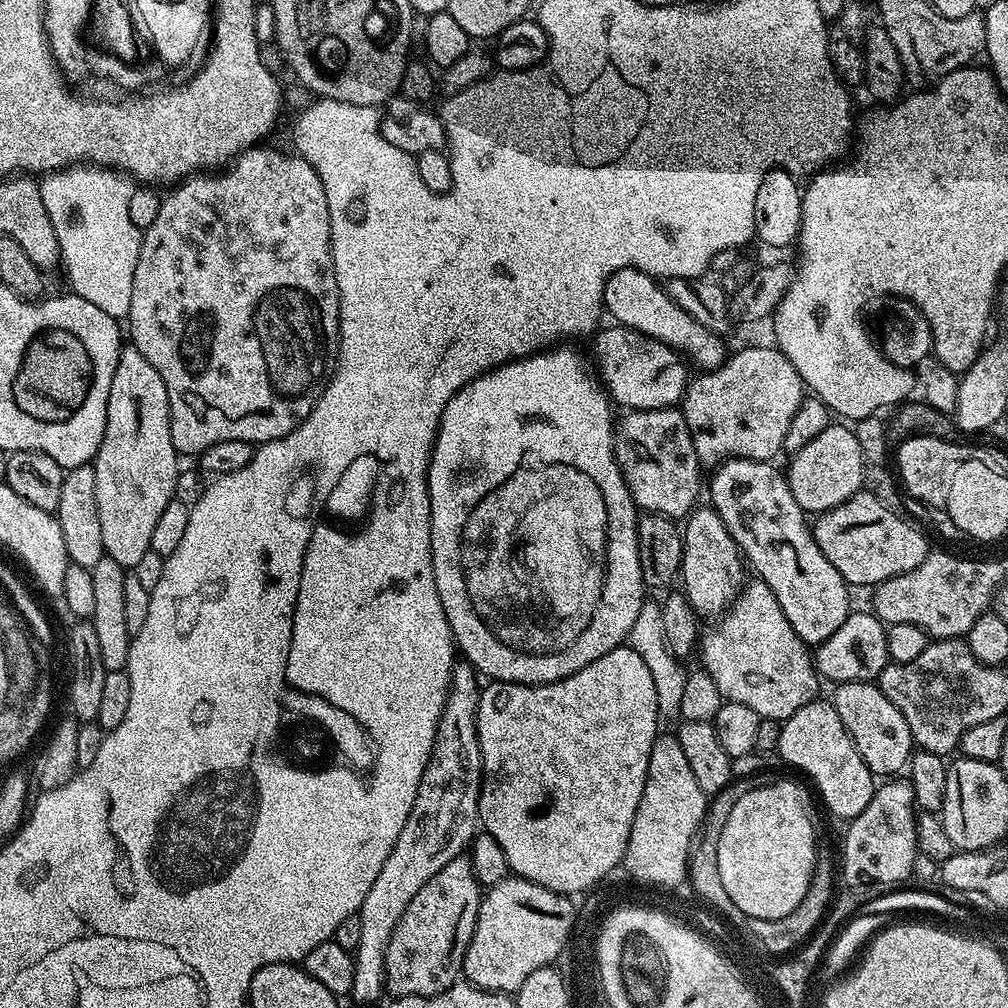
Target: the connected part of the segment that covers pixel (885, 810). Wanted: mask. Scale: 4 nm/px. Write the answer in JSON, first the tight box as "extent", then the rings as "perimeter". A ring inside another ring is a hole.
{"extent":[844,778,918,886],"perimeter":[[[892,778],[875,789],[862,814],[858,814],[847,825],[848,833],[844,836],[844,884],[882,884],[896,886],[899,880],[912,876],[914,858],[918,854],[916,847],[916,817],[918,809],[912,785],[904,778]]]}

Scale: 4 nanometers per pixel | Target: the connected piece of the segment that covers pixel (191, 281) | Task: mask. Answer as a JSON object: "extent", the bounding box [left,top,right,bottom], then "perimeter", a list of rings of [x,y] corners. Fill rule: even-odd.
{"extent":[126,146,340,458],"perimeter":[[[257,146],[257,147],[255,147],[255,148],[248,148],[248,149],[246,149],[246,150],[245,150],[245,151],[244,151],[244,152],[242,152],[242,153],[240,153],[240,155],[239,155],[239,156],[237,156],[237,157],[236,157],[236,159],[235,159],[235,160],[233,160],[233,161],[231,161],[231,163],[229,163],[229,164],[228,164],[228,165],[227,165],[227,167],[225,167],[225,168],[224,168],[224,169],[223,169],[223,170],[216,170],[216,171],[213,171],[213,172],[212,172],[212,173],[211,173],[211,174],[193,174],[193,175],[191,175],[191,176],[189,176],[189,177],[188,177],[188,179],[187,179],[187,180],[185,180],[185,181],[183,181],[183,182],[180,182],[180,183],[177,183],[177,184],[176,184],[176,185],[175,185],[175,187],[173,187],[173,188],[172,188],[172,189],[171,189],[171,191],[169,191],[169,192],[172,192],[172,191],[173,191],[173,192],[172,192],[172,193],[170,193],[170,194],[169,194],[169,196],[168,196],[168,197],[166,197],[166,198],[165,198],[165,200],[164,200],[164,201],[162,201],[162,202],[161,202],[161,204],[160,204],[160,209],[158,209],[158,210],[157,210],[157,212],[156,212],[156,217],[154,217],[154,218],[153,218],[153,220],[152,220],[152,221],[150,221],[150,222],[149,222],[149,224],[148,224],[148,228],[147,228],[147,224],[146,224],[146,227],[145,227],[145,228],[144,228],[144,229],[143,229],[143,232],[142,232],[142,235],[141,235],[141,237],[140,237],[140,249],[139,249],[139,250],[138,250],[138,266],[134,266],[134,290],[130,290],[130,310],[129,310],[129,311],[128,311],[128,315],[127,315],[127,317],[126,317],[126,323],[128,323],[128,328],[127,328],[127,324],[126,324],[126,332],[127,332],[127,335],[128,335],[128,332],[129,332],[129,334],[130,334],[130,335],[132,335],[132,340],[130,340],[130,344],[131,344],[131,347],[133,347],[133,348],[136,348],[136,349],[137,349],[137,350],[138,350],[138,354],[142,354],[142,358],[146,358],[146,362],[150,362],[150,366],[154,366],[154,370],[158,370],[158,375],[160,375],[160,377],[162,377],[162,382],[163,382],[163,384],[165,384],[165,385],[166,385],[166,394],[167,394],[167,395],[168,395],[168,416],[169,416],[169,417],[170,417],[170,419],[172,419],[172,421],[171,421],[171,422],[170,422],[170,434],[171,434],[171,435],[172,435],[172,441],[173,441],[173,442],[174,442],[174,446],[175,446],[175,447],[176,447],[176,451],[177,451],[177,453],[179,453],[179,455],[180,455],[180,456],[181,456],[181,457],[184,457],[184,456],[192,456],[192,458],[196,458],[196,457],[199,457],[199,455],[200,455],[200,453],[202,453],[202,452],[205,452],[205,450],[207,450],[207,448],[209,448],[209,447],[210,447],[210,446],[218,446],[218,442],[230,442],[230,441],[231,441],[231,440],[247,440],[247,441],[248,441],[248,443],[249,443],[249,444],[251,444],[251,445],[253,445],[253,446],[259,446],[259,445],[261,445],[261,444],[263,444],[263,443],[264,443],[264,441],[266,441],[266,440],[277,440],[277,439],[278,439],[278,438],[282,438],[282,437],[283,437],[283,436],[285,436],[285,435],[286,435],[286,434],[290,434],[290,433],[291,433],[291,432],[292,432],[292,431],[294,431],[294,430],[295,430],[295,429],[296,429],[296,428],[297,428],[297,427],[298,427],[298,425],[300,425],[300,423],[301,423],[301,422],[302,422],[302,421],[303,421],[303,420],[305,420],[305,418],[307,418],[307,416],[308,416],[308,415],[309,415],[309,414],[310,414],[310,410],[311,410],[311,409],[312,409],[312,408],[313,408],[313,406],[315,406],[315,405],[316,405],[316,404],[317,404],[317,403],[318,403],[318,401],[319,401],[319,400],[320,400],[320,396],[321,396],[321,395],[322,395],[322,394],[323,394],[323,392],[324,392],[324,391],[325,391],[325,390],[326,390],[326,386],[327,386],[327,385],[328,385],[328,381],[329,381],[329,380],[331,380],[331,378],[332,378],[332,374],[333,374],[333,372],[335,372],[335,370],[336,370],[336,365],[337,365],[337,363],[338,363],[338,353],[339,353],[339,350],[340,350],[340,295],[339,295],[339,294],[338,294],[338,282],[337,282],[337,281],[336,281],[336,275],[335,275],[335,274],[334,274],[334,262],[333,262],[333,261],[332,261],[332,235],[331,235],[331,234],[330,234],[330,210],[329,210],[329,209],[328,209],[328,203],[327,203],[327,202],[326,202],[326,190],[325,190],[325,189],[324,189],[324,187],[323,187],[323,186],[322,186],[322,182],[321,182],[321,181],[320,181],[320,179],[319,179],[319,178],[318,178],[318,174],[317,174],[317,173],[316,173],[316,172],[315,172],[315,171],[314,171],[314,169],[312,169],[312,168],[311,168],[311,167],[310,167],[310,166],[309,166],[309,165],[308,165],[308,163],[306,163],[306,162],[305,162],[305,160],[304,160],[304,159],[303,159],[303,158],[301,158],[301,156],[300,156],[300,155],[299,155],[299,154],[291,154],[291,155],[292,155],[292,156],[287,156],[287,154],[286,154],[286,153],[284,153],[284,152],[275,152],[275,150],[274,150],[274,149],[272,149],[272,148],[264,148],[264,147],[265,147],[265,146]]]}

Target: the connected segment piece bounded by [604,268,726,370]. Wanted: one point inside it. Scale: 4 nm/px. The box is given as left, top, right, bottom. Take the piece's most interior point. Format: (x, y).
(636, 301)

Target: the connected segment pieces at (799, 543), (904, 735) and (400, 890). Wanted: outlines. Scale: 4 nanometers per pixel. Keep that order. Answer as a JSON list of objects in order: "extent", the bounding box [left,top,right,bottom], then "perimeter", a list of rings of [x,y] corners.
[{"extent":[706,458,850,646],"perimeter":[[[729,458],[713,471],[716,473],[706,492],[712,495],[711,507],[722,518],[726,530],[730,530],[730,538],[734,538],[751,571],[753,568],[753,573],[774,590],[786,622],[794,626],[805,644],[819,646],[846,622],[850,586],[830,566],[830,558],[818,550],[809,517],[794,502],[785,473],[774,465],[767,460]]]},{"extent":[830,680,914,778],"perimeter":[[[855,680],[835,685],[831,690],[830,702],[834,710],[838,710],[838,718],[842,718],[846,734],[854,742],[862,762],[866,762],[873,777],[892,778],[903,773],[914,751],[910,726],[906,718],[902,718],[902,710],[882,694],[879,683]]]},{"extent":[350,662,484,1004],"perimeter":[[[458,662],[452,667],[448,697],[426,770],[422,770],[422,782],[418,782],[414,806],[406,818],[406,826],[402,826],[402,834],[398,834],[398,842],[394,842],[394,850],[390,850],[386,862],[382,862],[378,878],[374,878],[374,886],[370,886],[366,898],[362,898],[358,913],[362,922],[362,938],[354,953],[356,969],[350,993],[351,999],[360,1004],[372,1004],[380,995],[385,995],[386,946],[390,944],[390,934],[394,932],[394,926],[398,926],[414,894],[418,894],[418,890],[422,890],[422,886],[426,886],[426,882],[430,882],[430,878],[434,878],[446,862],[461,855],[478,831],[480,782],[484,770],[476,729],[481,687],[478,673],[471,664]]]}]

